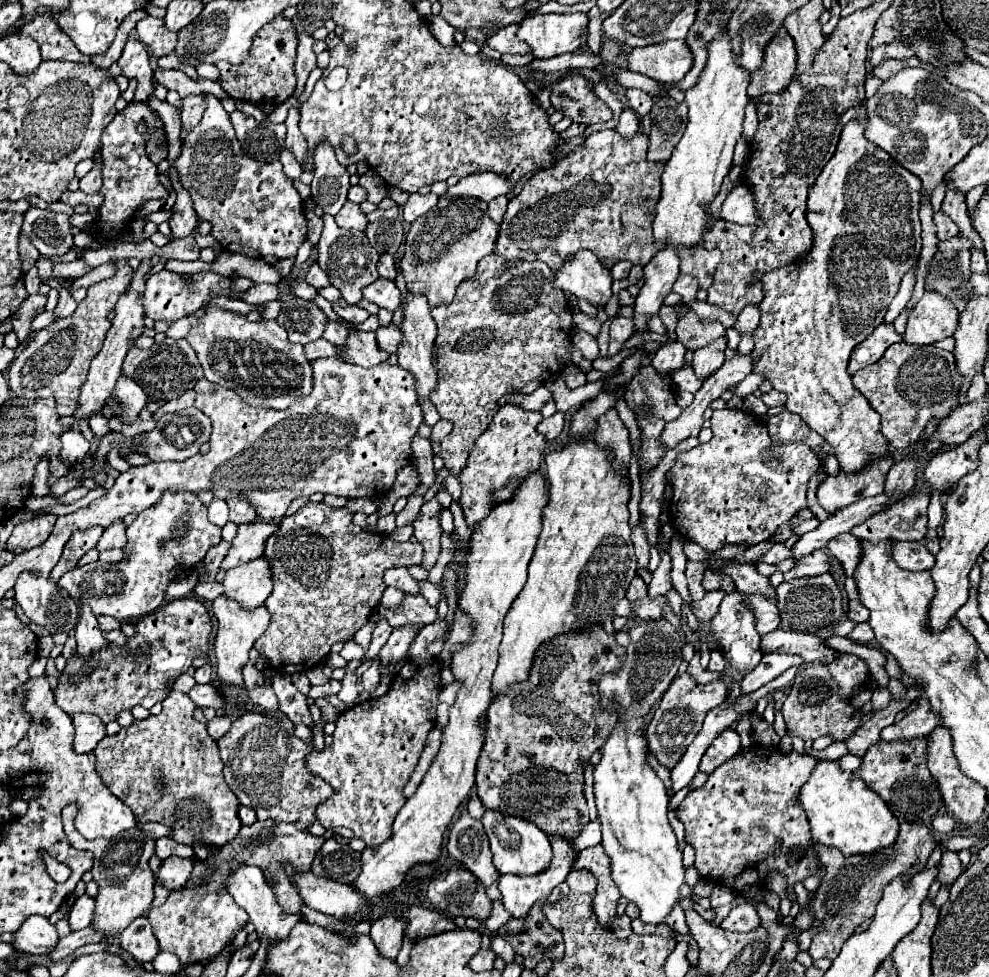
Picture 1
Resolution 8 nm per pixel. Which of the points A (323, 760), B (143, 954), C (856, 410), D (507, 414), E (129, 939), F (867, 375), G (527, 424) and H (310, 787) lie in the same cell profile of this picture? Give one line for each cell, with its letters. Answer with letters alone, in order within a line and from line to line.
A
B E
C
D G
F
H

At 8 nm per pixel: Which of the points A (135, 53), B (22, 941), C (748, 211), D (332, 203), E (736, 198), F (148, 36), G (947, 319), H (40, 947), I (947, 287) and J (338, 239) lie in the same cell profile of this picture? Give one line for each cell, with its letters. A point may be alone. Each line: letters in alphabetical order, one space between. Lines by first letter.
A
B H
C E
D
F
G
I
J

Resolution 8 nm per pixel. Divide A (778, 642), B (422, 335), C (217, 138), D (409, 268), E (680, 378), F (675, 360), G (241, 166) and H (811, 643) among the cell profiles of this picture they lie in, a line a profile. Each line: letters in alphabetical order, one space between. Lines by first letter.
A H
B
C G
D
E
F

